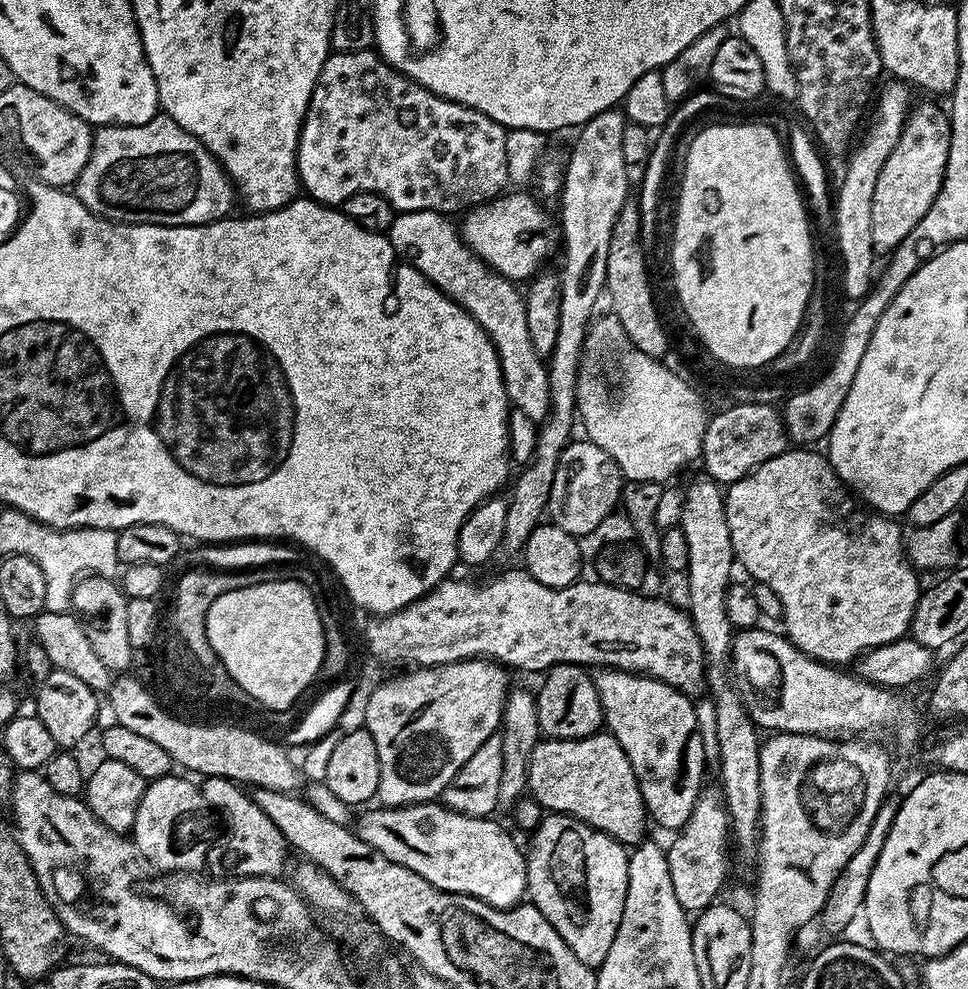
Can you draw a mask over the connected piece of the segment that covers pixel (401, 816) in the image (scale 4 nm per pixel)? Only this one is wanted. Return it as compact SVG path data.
M440 802L407 804L401 808L375 807L369 807L364 810L369 812L355 817L354 831L370 846L374 846L378 854L386 854L390 862L398 862L398 866L414 870L414 874L426 878L426 882L438 890L473 896L495 908L514 908L525 899L528 891L528 861L522 848L512 841L510 833L504 832L496 818L467 816Z

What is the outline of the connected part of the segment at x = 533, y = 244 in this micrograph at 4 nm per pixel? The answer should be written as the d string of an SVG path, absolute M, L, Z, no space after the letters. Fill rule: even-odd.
M524 190L505 191L494 200L477 204L458 224L464 243L473 254L493 272L513 282L531 281L543 269L540 267L547 262L552 252L552 232L548 227L552 222L554 224L554 220L539 204L541 201L533 196L527 196Z

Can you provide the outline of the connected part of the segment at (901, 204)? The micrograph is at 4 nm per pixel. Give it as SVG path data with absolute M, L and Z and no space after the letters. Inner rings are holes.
M920 104L909 111L908 121L882 172L874 185L874 210L872 211L872 233L877 254L891 254L922 222L922 214L930 210L934 198L940 193L946 162L950 154L950 122L948 113L936 104Z

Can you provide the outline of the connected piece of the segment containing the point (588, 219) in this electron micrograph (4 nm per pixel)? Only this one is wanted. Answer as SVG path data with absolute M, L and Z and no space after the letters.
M608 108L602 114L595 115L584 125L581 125L578 138L570 154L568 164L565 163L561 181L561 193L558 197L560 203L560 220L564 234L564 266L560 270L560 304L558 337L554 350L548 357L548 385L550 386L551 406L548 416L537 429L537 441L531 461L520 470L518 478L512 488L512 496L508 500L506 524L503 526L503 551L519 553L530 534L540 523L548 507L550 486L553 485L554 470L557 469L557 459L562 450L571 441L572 426L576 423L576 392L577 378L580 370L580 357L583 355L584 340L590 326L590 314L596 306L600 296L603 297L607 284L606 262L609 260L610 235L613 233L614 222L621 213L622 206L629 201L630 176L628 168L630 162L625 158L622 139L628 125L627 117L621 109Z

